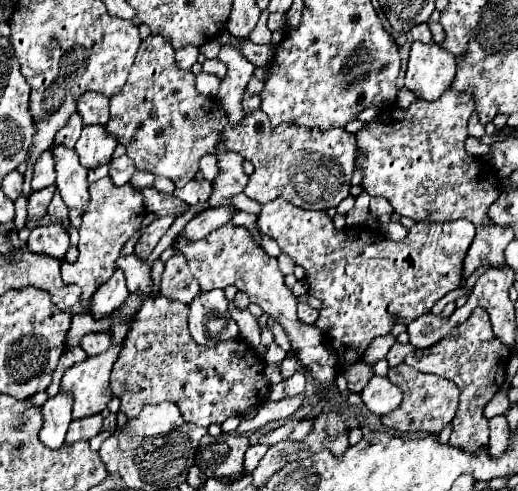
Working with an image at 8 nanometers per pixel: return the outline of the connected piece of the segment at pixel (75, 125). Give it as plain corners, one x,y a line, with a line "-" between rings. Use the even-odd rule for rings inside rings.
75,112
75,114
71,114
71,116
69,116
67,124
65,124
63,128
59,128
59,130
57,130
55,142
57,142
57,144
63,144
63,146
67,146
67,148
73,148
73,146
75,146
75,142
79,140
81,130
83,130
81,116
77,116
77,112

